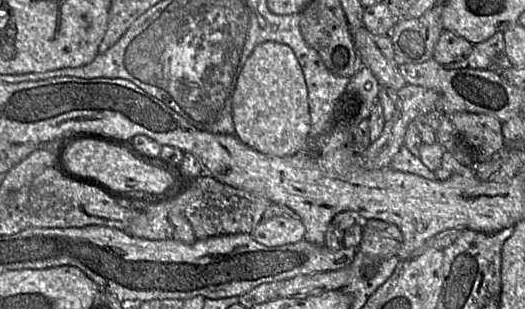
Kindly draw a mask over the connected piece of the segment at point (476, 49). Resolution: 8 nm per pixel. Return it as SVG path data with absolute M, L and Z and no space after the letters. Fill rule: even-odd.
M497 32L486 41L473 44L472 52L466 58L442 66L449 70L493 68L494 59L503 53L504 47L503 32Z

